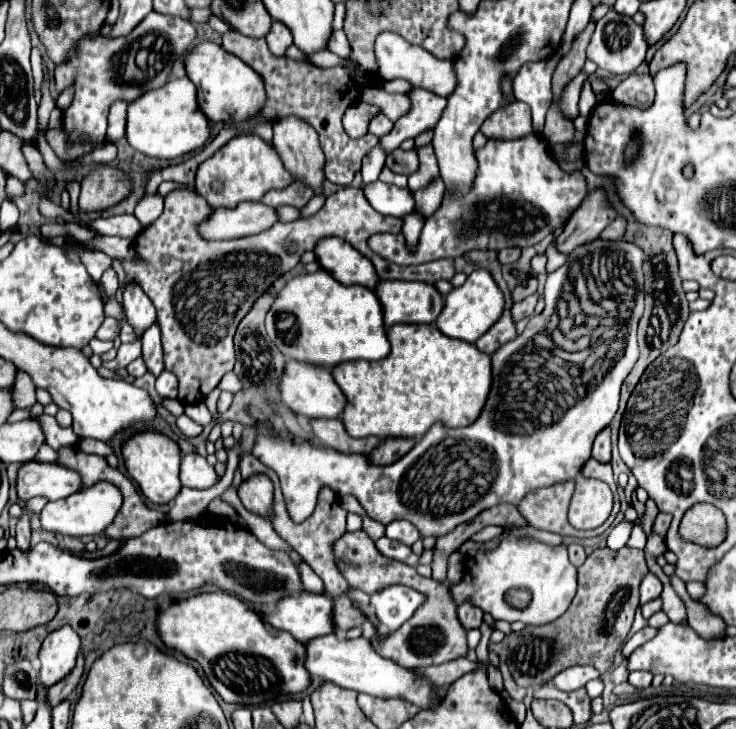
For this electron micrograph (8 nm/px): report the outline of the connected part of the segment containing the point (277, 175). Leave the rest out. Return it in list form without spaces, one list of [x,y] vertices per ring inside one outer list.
[[[236,135],[210,159],[200,163],[196,171],[196,191],[208,201],[210,207],[236,207],[242,201],[260,201],[270,189],[282,189],[292,183],[294,177],[284,169],[278,153],[258,135]]]

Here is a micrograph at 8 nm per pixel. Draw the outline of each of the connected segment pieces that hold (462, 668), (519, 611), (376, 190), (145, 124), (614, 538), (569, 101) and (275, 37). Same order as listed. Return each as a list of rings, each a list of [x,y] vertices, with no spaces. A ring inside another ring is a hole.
[[[460,657],[460,659],[454,659],[454,661],[446,661],[442,665],[436,665],[436,667],[426,667],[426,669],[420,669],[422,673],[426,673],[436,685],[440,687],[448,687],[450,683],[454,683],[456,679],[460,679],[464,673],[470,673],[470,671],[476,671],[482,663],[480,661],[468,661],[466,657]]]
[[[528,537],[504,539],[494,551],[466,559],[466,573],[460,585],[452,585],[454,601],[460,605],[470,599],[494,619],[530,625],[558,619],[572,603],[578,587],[578,569],[570,563],[566,545],[546,545]]]
[[[372,183],[372,187],[364,187],[364,193],[368,195],[368,201],[376,211],[382,215],[392,215],[392,217],[406,217],[416,211],[416,201],[414,193],[410,189],[400,189],[396,185],[386,185],[386,183]]]
[[[188,77],[172,79],[164,87],[144,93],[136,103],[128,105],[128,143],[136,151],[156,159],[176,159],[202,147],[210,139],[210,121],[200,111],[196,95],[196,85]]]
[[[622,519],[620,523],[616,523],[608,535],[608,547],[610,549],[622,549],[626,547],[628,539],[630,539],[630,533],[632,533],[632,527],[634,527],[634,521],[626,521]]]
[[[580,71],[564,89],[562,93],[562,111],[566,117],[570,119],[576,119],[578,117],[578,99],[580,99],[580,93],[582,93],[582,85],[584,81],[588,79],[588,75],[584,71]]]
[[[274,21],[270,33],[266,35],[266,41],[268,41],[270,51],[274,55],[282,57],[282,55],[286,55],[286,49],[292,45],[292,33],[288,31],[288,27],[284,27],[284,23]]]

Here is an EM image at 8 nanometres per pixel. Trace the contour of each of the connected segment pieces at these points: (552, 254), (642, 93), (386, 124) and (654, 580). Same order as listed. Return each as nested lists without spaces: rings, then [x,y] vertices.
[[[554,233],[554,239],[550,241],[550,245],[548,245],[548,249],[546,249],[546,257],[548,257],[548,265],[546,265],[546,267],[548,267],[548,273],[554,271],[554,269],[558,269],[558,267],[566,261],[566,255],[554,249],[554,241],[556,241],[556,237],[558,237],[558,235]]]
[[[638,73],[628,75],[612,91],[612,97],[618,103],[622,103],[622,105],[648,109],[654,103],[654,83],[652,83],[652,77],[650,75],[638,75]]]
[[[378,113],[376,117],[372,117],[372,121],[368,125],[368,131],[374,133],[376,137],[380,137],[382,133],[388,133],[390,129],[392,129],[392,121],[384,113]]]
[[[648,571],[648,573],[644,575],[642,583],[640,583],[640,603],[646,603],[646,601],[650,601],[650,599],[660,597],[662,589],[664,589],[662,581],[660,581],[652,571]]]

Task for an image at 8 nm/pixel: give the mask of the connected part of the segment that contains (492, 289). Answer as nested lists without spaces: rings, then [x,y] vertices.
[[[476,265],[474,271],[468,275],[466,283],[462,287],[452,289],[444,297],[444,311],[440,313],[436,325],[448,337],[476,343],[492,327],[492,323],[496,323],[502,317],[502,313],[504,313],[504,293],[496,285],[490,271],[486,267]]]

